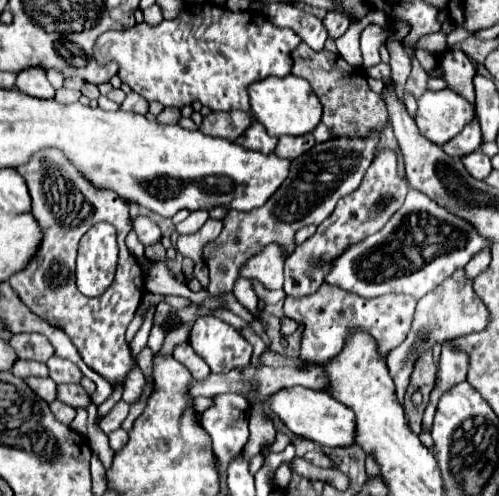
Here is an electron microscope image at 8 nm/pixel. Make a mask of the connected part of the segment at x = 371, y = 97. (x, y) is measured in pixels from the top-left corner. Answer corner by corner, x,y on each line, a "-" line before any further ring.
306,46
300,48
298,60
300,62
294,62
292,72
310,82
312,90
316,92
316,96
320,98
320,102
324,106
322,122
326,126
334,128
334,138
338,138
338,136
368,138
370,134
382,132
386,128
386,120
388,120
386,106
384,106
380,94
370,90
370,86
360,70
356,72
350,64
336,62
336,56
326,50
312,52

